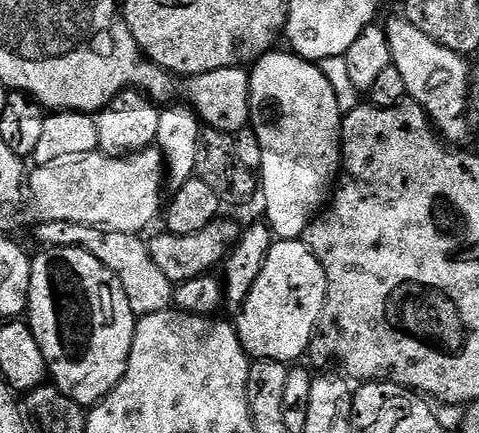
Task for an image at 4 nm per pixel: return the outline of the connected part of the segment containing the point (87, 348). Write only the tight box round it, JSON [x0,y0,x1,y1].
[26,245,138,407]

